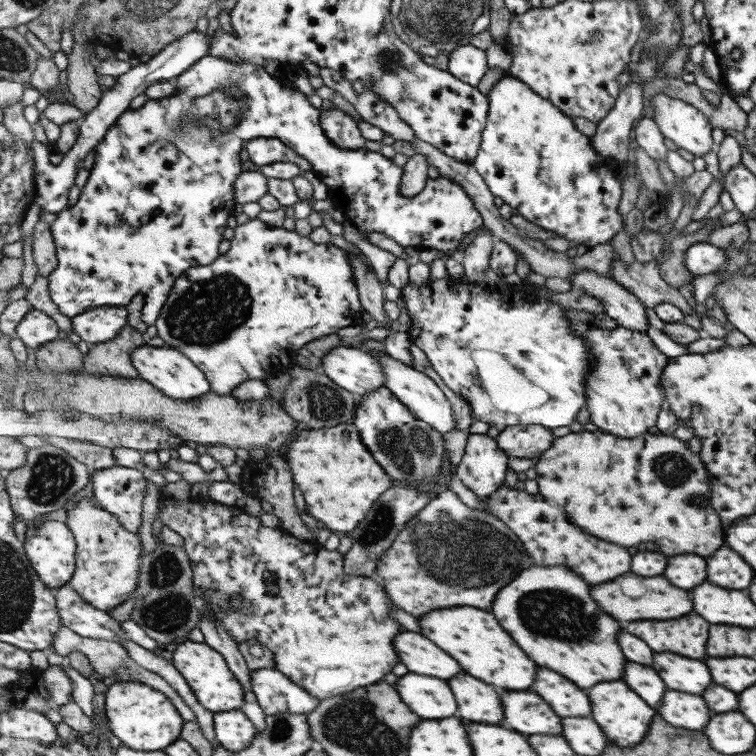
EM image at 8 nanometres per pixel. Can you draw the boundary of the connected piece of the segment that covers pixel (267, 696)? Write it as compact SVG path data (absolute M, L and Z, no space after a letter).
M274 668L252 670L251 684L267 716L278 714L308 714L321 700L293 683L283 672Z

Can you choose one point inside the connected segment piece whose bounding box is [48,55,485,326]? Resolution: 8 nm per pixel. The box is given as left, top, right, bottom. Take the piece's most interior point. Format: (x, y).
(158, 197)

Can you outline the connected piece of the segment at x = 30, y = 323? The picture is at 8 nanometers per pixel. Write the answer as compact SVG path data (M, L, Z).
M31 309L17 326L16 337L26 348L37 350L40 346L57 341L61 332L57 322L41 310Z

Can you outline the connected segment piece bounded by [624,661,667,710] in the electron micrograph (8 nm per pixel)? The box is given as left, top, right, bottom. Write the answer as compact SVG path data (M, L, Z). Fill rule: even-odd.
M630 661L625 666L624 681L654 710L660 705L661 697L667 690L664 682L657 677L657 673L650 666Z

